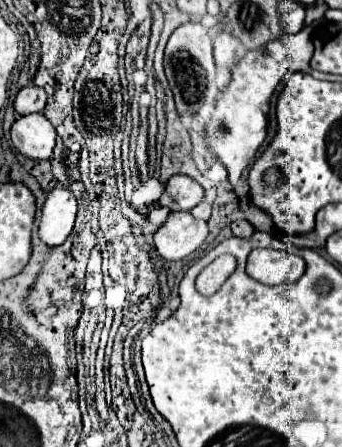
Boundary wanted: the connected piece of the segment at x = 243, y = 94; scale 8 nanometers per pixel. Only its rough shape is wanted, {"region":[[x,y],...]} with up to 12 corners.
{"region":[[312,27],[248,51],[206,127],[240,179],[266,139],[270,97],[294,71],[310,71]]}

